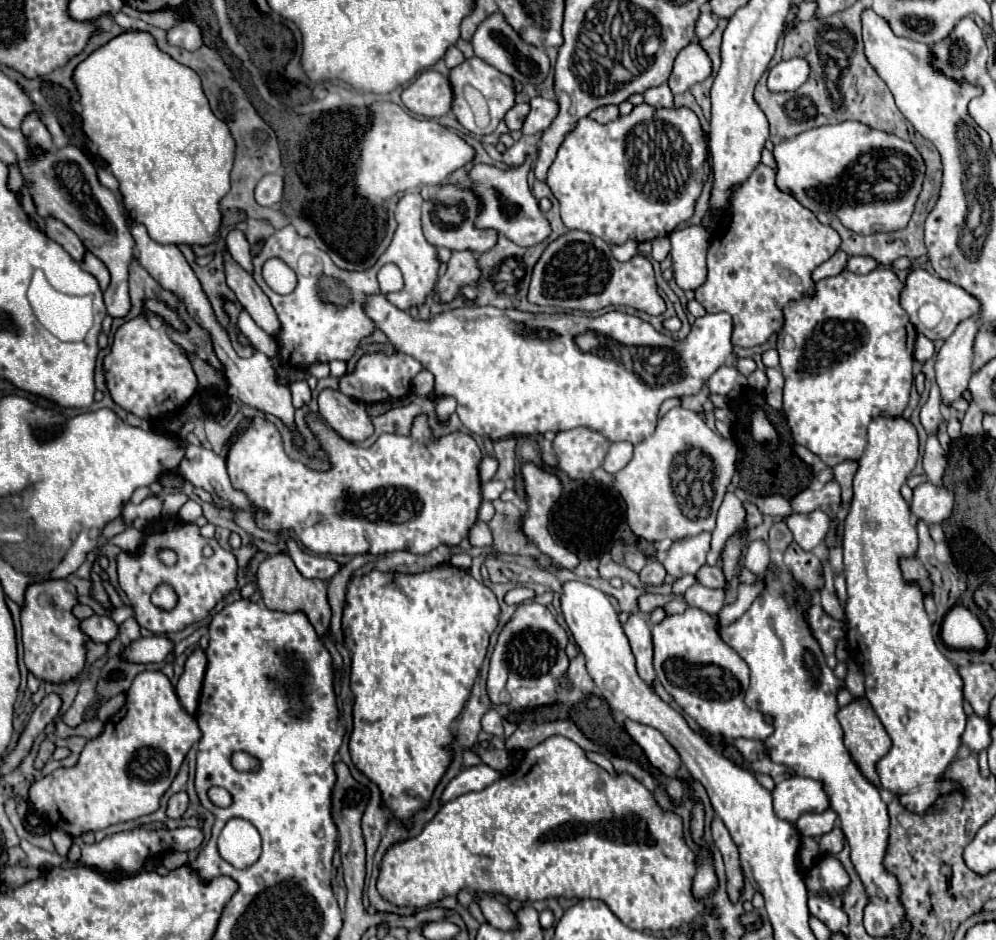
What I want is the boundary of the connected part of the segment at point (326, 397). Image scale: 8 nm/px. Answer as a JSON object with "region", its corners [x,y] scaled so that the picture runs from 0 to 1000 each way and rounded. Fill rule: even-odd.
{"region":[[[323,414],[319,420],[319,439],[347,469],[361,471],[376,461],[365,429],[353,427],[337,414]]]}

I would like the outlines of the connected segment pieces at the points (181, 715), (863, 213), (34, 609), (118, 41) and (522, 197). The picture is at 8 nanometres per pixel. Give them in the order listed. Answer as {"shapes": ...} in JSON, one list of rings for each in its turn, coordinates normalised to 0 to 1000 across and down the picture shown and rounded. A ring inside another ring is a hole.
{"shapes":[[[[161,714],[141,716],[133,724],[131,735],[127,737],[127,750],[106,767],[104,778],[96,786],[90,786],[84,793],[78,812],[74,816],[60,816],[30,837],[28,850],[34,863],[26,869],[28,880],[38,882],[40,878],[50,876],[52,880],[72,890],[80,890],[88,884],[100,884],[108,878],[124,876],[155,865],[161,859],[163,846],[175,831],[189,797],[199,786],[201,776],[197,771],[197,765],[183,754],[169,720]]],[[[847,129],[841,133],[825,133],[803,141],[797,148],[777,154],[779,171],[779,199],[787,205],[795,205],[815,227],[827,224],[837,227],[843,237],[863,250],[873,250],[880,246],[900,246],[908,244],[914,235],[918,216],[928,193],[928,171],[920,156],[900,144],[873,137],[863,129]]],[[[50,616],[28,622],[24,629],[24,644],[20,648],[20,661],[22,661],[22,686],[24,686],[24,705],[28,714],[32,714],[36,720],[52,727],[68,724],[84,714],[84,684],[88,678],[80,671],[78,659],[72,654],[72,646],[76,644],[76,624],[68,620],[66,616]]],[[[131,33],[94,54],[74,76],[80,97],[84,141],[98,154],[100,167],[120,193],[124,222],[133,235],[147,239],[157,259],[205,261],[219,252],[221,212],[231,201],[235,148],[225,129],[215,124],[197,76],[163,56],[155,41],[143,33]]],[[[532,169],[518,180],[502,180],[496,176],[476,173],[470,182],[470,199],[482,210],[484,224],[478,229],[480,244],[496,244],[522,263],[534,263],[552,250],[552,239],[536,212],[528,186],[532,182]]]]}

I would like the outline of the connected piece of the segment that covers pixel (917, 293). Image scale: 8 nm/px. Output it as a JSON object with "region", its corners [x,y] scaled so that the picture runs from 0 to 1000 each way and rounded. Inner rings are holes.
{"region":[[[916,284],[912,288],[912,295],[908,299],[908,307],[904,312],[904,324],[906,329],[912,333],[914,337],[914,344],[920,348],[922,354],[926,354],[928,359],[932,359],[934,363],[940,363],[940,361],[952,361],[956,356],[956,352],[960,350],[960,346],[972,337],[976,337],[978,333],[982,333],[982,318],[976,316],[974,312],[970,312],[966,305],[962,303],[956,303],[948,297],[944,297],[942,293],[934,293],[932,288],[928,288],[926,284]],[[928,322],[940,322],[946,331],[946,341],[938,348],[938,350],[930,350],[924,341],[922,341],[922,327],[928,324]]]}

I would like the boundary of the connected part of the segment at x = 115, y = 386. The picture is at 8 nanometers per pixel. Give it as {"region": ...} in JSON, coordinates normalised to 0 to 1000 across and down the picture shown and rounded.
{"region":[[[151,318],[147,320],[147,329],[165,337],[165,348],[161,352],[153,352],[147,337],[137,337],[127,341],[114,356],[114,365],[110,369],[108,380],[104,382],[106,403],[112,424],[122,431],[127,437],[139,444],[159,444],[161,439],[175,437],[185,431],[199,412],[199,403],[193,395],[193,388],[181,367],[177,367],[169,354],[167,346],[185,352],[187,348],[179,339],[177,331],[171,329],[165,320]]]}

